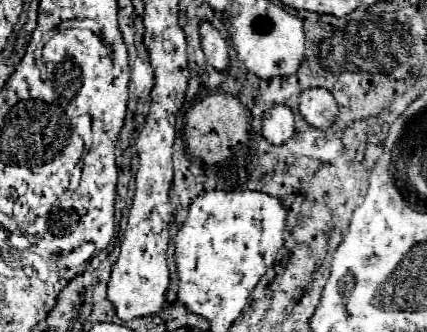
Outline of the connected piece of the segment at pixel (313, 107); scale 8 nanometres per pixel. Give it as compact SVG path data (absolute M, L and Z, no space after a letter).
M311 88L311 90L301 92L299 112L309 126L327 130L337 120L339 110L337 110L337 102L329 90Z

